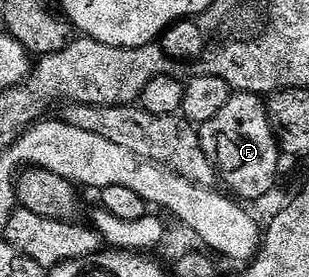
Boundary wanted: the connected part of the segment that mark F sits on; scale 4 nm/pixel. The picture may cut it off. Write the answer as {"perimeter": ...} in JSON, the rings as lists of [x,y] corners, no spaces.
{"perimeter":[[[248,91],[232,94],[229,105],[213,121],[202,124],[201,134],[203,151],[215,162],[216,172],[222,182],[223,179],[227,182],[226,190],[236,200],[263,199],[274,189],[281,152],[267,116],[267,104],[260,96],[250,95]]]}

